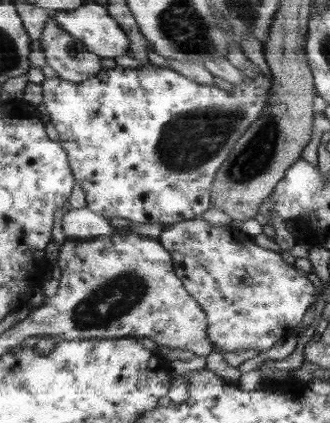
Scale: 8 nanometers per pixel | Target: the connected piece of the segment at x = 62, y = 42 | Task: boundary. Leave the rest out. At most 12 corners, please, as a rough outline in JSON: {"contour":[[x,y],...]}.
{"contour":[[45,25],[46,64],[83,82],[104,70],[101,57],[59,27]]}

